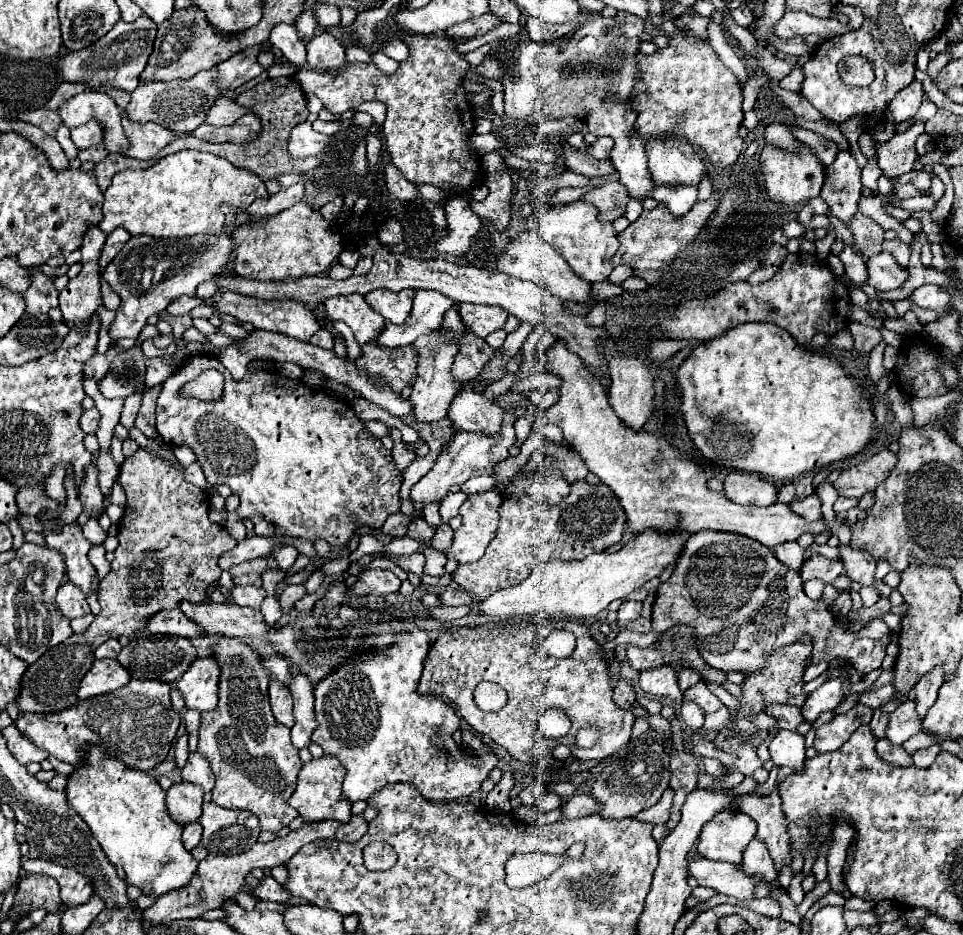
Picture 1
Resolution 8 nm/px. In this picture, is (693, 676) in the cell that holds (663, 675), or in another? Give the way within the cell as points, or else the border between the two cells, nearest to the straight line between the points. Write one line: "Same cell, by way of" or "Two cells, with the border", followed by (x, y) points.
Two cells, with the border (678, 672), (677, 677), (679, 687), (683, 691)

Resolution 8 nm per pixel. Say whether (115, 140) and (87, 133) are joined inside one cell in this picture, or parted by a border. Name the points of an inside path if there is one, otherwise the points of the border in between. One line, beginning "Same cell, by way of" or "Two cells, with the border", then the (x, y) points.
Two cells, with the border (70, 129), (95, 118), (102, 124), (105, 130), (103, 143)

